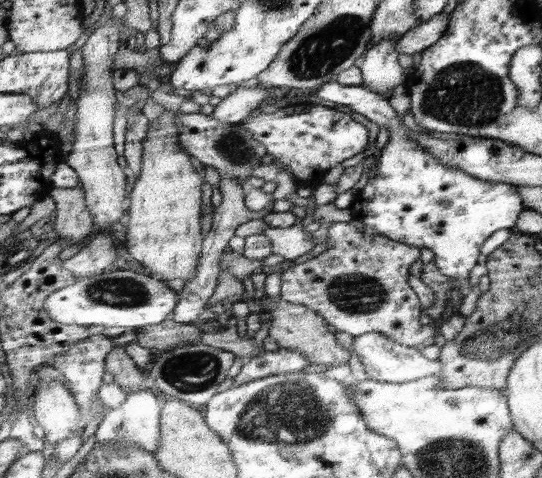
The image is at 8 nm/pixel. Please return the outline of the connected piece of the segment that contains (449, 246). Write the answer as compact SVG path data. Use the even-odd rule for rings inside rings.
M337 82L323 84L314 91L323 100L349 107L355 113L363 115L369 121L387 128L389 141L381 148L381 156L374 177L370 177L366 186L354 196L348 212L355 221L361 221L368 229L377 231L397 242L413 245L419 249L429 249L434 254L433 262L443 270L448 277L456 278L459 290L464 288L463 296L469 290L469 273L481 257L479 249L487 238L498 230L514 230L519 221L519 215L524 209L524 198L513 183L496 183L475 178L459 168L452 169L443 166L435 156L427 154L419 142L409 140L407 128L401 124L397 112L380 94L375 94L363 86L342 86Z

